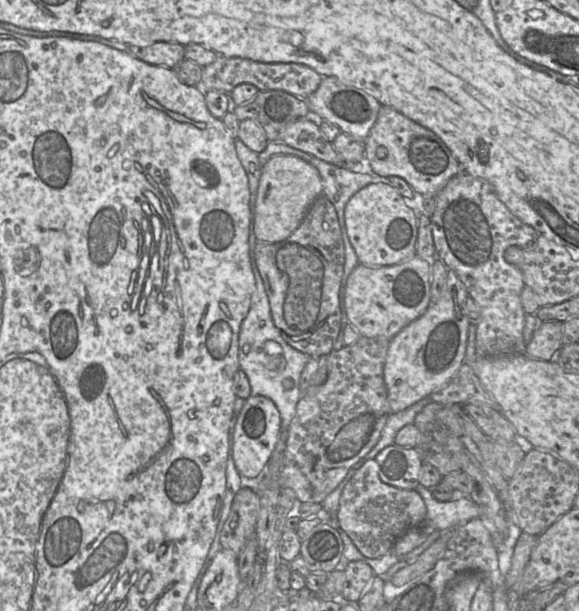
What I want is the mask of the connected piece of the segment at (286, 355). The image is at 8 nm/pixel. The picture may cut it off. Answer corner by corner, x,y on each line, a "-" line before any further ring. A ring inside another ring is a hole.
256,262
252,267
255,278
255,291
247,316
244,318
239,333
239,366
247,375
251,387
251,395
261,395
271,399
276,405
284,427
289,427
296,414
299,400
302,398
300,378
310,356
294,349
282,338
275,326
263,280
-
282,380
292,380
293,386
286,389

